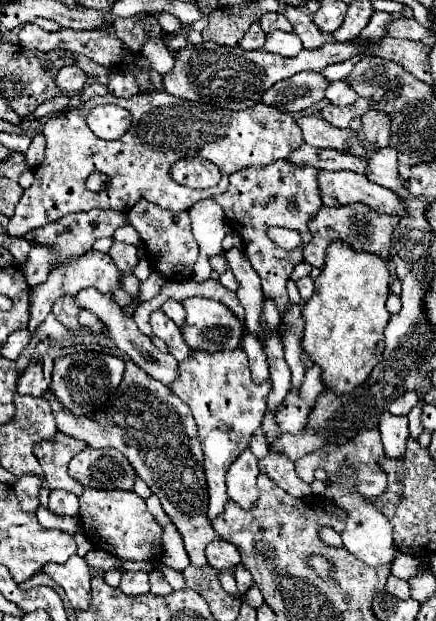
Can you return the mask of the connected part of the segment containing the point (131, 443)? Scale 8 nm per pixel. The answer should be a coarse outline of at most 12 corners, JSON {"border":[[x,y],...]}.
{"border":[[151,376],[57,428],[115,448],[159,496],[191,564],[219,536],[189,406]]}

